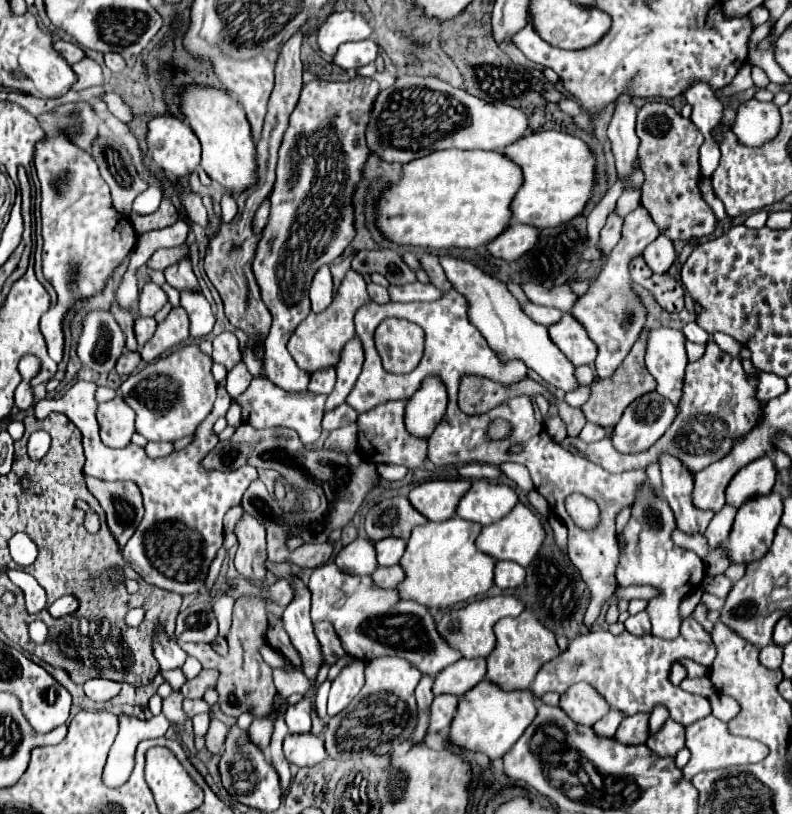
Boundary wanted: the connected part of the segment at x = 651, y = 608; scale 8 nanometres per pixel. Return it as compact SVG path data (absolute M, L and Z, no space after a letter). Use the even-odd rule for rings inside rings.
M646 485L638 493L638 501L634 503L634 513L622 531L624 537L624 549L616 567L616 579L618 585L652 585L658 587L662 593L660 597L652 599L646 607L650 621L652 621L652 635L660 639L676 639L680 633L680 615L678 605L680 601L692 593L696 587L700 587L700 581L704 577L704 563L702 559L688 551L680 549L672 543L670 533L676 529L672 509L668 507L664 497L652 495L650 487Z

